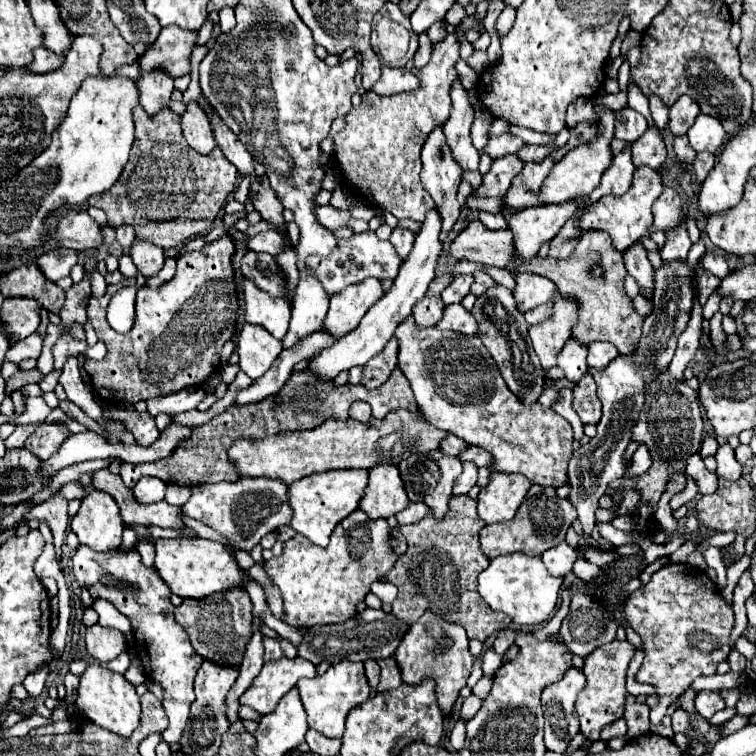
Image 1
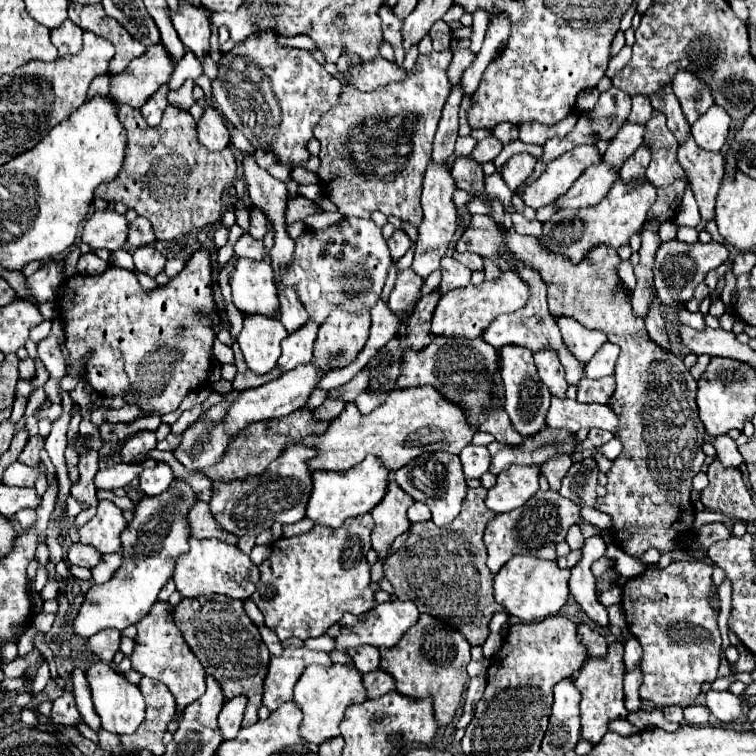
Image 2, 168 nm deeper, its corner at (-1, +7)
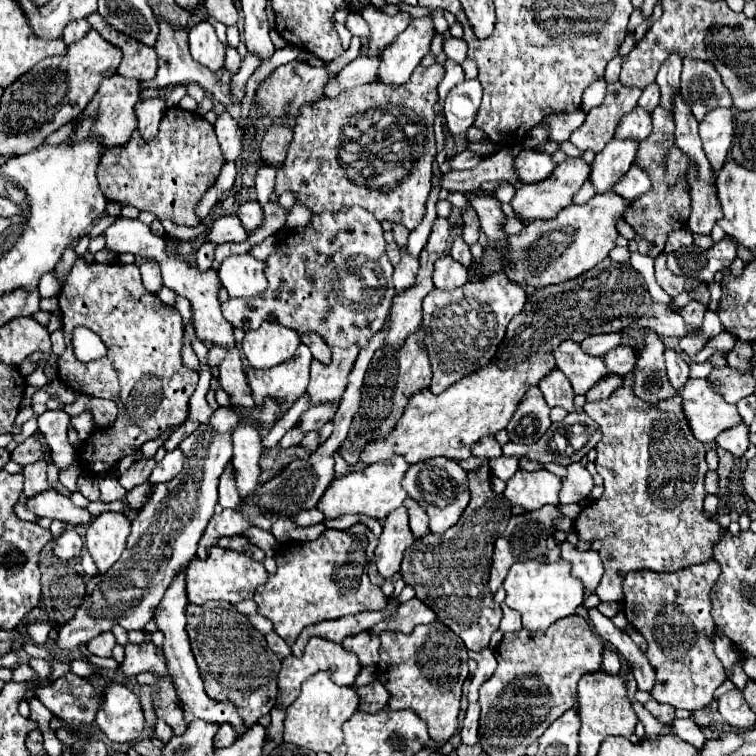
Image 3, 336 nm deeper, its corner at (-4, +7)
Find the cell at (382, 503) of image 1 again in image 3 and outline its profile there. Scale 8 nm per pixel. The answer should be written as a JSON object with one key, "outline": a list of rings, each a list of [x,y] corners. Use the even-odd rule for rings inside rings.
{"outline":[[[398,507],[396,511],[388,513],[384,521],[382,535],[378,537],[378,547],[376,547],[376,567],[382,577],[392,577],[396,571],[400,571],[400,561],[402,553],[408,545],[414,543],[414,535],[408,525],[408,511]]]}

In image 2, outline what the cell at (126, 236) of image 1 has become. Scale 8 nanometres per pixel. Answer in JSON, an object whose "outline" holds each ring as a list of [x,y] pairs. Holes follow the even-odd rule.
{"outline":[[[137,217],[129,227],[129,243],[133,247],[143,247],[155,241],[155,233],[151,223],[145,217]]]}

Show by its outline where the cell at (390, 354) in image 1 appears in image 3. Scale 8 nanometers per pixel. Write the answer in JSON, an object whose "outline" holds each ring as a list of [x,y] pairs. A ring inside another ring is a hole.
{"outline":[[[320,403],[320,405],[310,407],[310,409],[300,417],[300,423],[302,423],[304,433],[308,433],[308,431],[312,431],[312,429],[322,429],[322,425],[336,415],[336,407],[338,407],[336,403]]]}

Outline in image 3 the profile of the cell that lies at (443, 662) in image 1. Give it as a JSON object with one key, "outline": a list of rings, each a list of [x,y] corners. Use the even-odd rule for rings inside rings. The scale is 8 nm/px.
{"outline":[[[434,621],[430,625],[418,625],[408,635],[380,635],[380,663],[376,669],[376,677],[390,691],[390,709],[412,709],[426,723],[428,733],[434,741],[446,741],[458,729],[458,713],[462,699],[462,683],[468,677],[468,649],[452,629]]]}

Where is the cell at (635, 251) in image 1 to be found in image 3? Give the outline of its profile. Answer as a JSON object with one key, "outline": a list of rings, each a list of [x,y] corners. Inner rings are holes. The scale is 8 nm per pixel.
{"outline":[[[670,347],[664,349],[664,363],[668,371],[668,379],[674,389],[684,385],[688,381],[688,363],[682,359],[682,355]]]}

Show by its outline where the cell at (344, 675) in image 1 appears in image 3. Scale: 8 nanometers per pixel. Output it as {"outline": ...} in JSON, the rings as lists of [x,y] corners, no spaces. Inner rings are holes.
{"outline":[[[318,671],[302,683],[298,699],[288,707],[284,719],[284,741],[296,743],[312,751],[332,753],[344,743],[342,723],[358,709],[358,693],[352,685],[336,685],[330,679],[330,671]]]}

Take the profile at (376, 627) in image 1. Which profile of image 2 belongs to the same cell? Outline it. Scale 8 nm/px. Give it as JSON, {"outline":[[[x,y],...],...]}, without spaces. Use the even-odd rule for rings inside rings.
{"outline":[[[397,599],[397,601],[377,605],[373,611],[369,611],[365,615],[349,615],[349,613],[345,613],[339,623],[335,623],[333,627],[327,629],[327,635],[331,635],[337,641],[339,651],[347,651],[349,647],[359,647],[359,645],[393,647],[393,645],[397,645],[401,635],[405,635],[405,631],[409,627],[413,627],[413,623],[417,623],[417,619],[419,619],[419,609],[415,607],[415,603]]]}

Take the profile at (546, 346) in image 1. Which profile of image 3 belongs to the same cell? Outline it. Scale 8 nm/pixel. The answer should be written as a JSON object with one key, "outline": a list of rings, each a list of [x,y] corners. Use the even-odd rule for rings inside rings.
{"outline":[[[554,369],[544,379],[540,379],[538,387],[550,407],[564,407],[568,413],[574,411],[574,391],[568,377],[560,369]]]}

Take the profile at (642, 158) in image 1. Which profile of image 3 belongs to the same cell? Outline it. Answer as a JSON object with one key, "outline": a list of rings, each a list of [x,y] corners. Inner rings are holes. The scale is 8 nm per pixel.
{"outline":[[[632,165],[630,171],[616,183],[614,191],[618,195],[624,195],[624,199],[638,199],[640,195],[648,193],[652,189],[652,181],[648,177],[648,171],[642,169],[640,165]]]}

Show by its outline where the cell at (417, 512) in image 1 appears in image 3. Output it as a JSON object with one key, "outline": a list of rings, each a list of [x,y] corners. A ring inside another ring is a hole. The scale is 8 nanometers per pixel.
{"outline":[[[406,499],[404,505],[408,507],[408,515],[410,515],[410,529],[414,533],[414,537],[422,537],[428,533],[428,515],[426,511],[414,501],[414,499]]]}

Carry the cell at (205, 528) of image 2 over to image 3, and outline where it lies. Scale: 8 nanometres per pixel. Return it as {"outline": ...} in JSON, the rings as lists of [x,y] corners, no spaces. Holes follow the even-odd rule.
{"outline":[[[244,535],[220,537],[220,539],[218,539],[218,545],[220,545],[220,547],[226,547],[226,549],[240,551],[240,553],[246,553],[246,555],[250,555],[250,557],[256,559],[256,561],[262,561],[262,559],[264,559],[264,553],[262,553],[256,545],[252,545]]]}

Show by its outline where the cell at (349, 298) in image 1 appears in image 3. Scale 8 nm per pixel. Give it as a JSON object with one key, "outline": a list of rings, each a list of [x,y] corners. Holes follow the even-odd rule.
{"outline":[[[350,345],[348,349],[330,347],[330,351],[332,351],[332,361],[328,365],[316,359],[310,365],[308,395],[312,399],[312,405],[324,403],[324,401],[336,401],[336,403],[340,401],[360,349],[358,345]]]}

